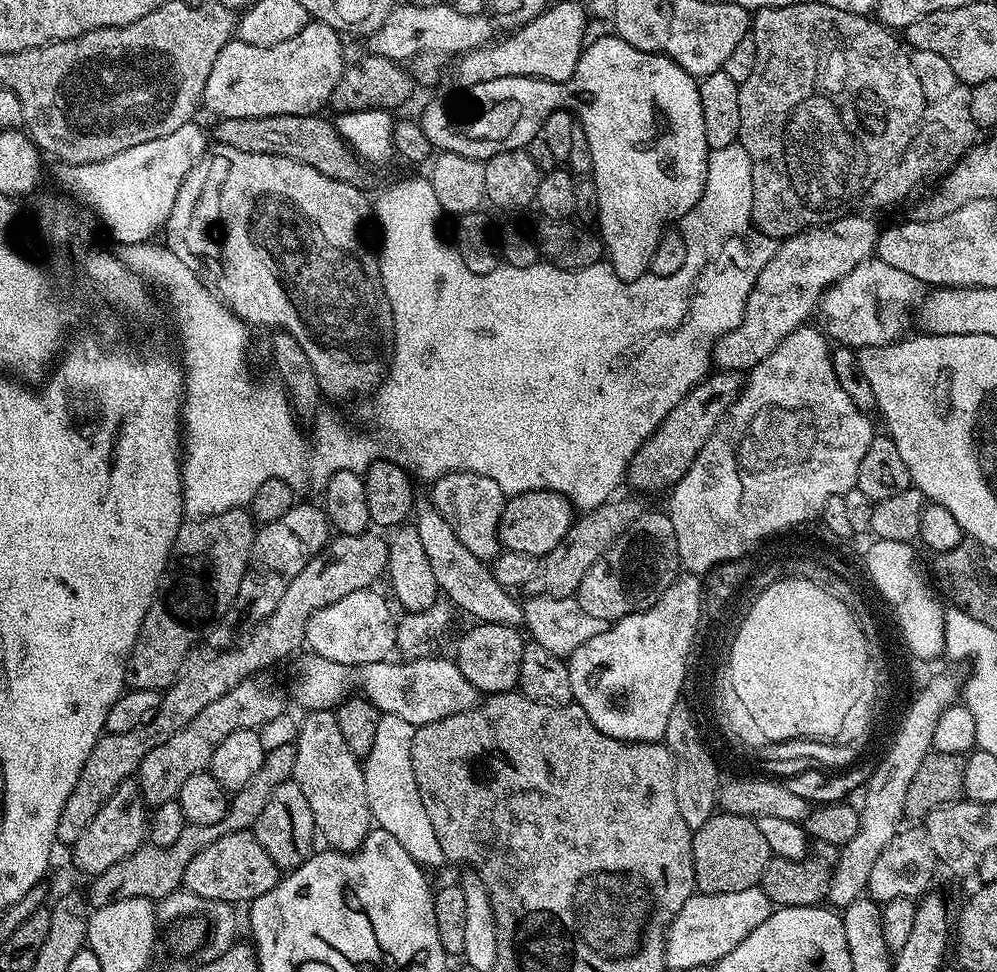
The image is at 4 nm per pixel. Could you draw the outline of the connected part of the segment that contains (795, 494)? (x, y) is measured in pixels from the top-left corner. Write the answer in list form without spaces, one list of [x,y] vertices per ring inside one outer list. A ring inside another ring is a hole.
[[[803,326],[791,332],[788,337],[782,339],[781,344],[768,357],[750,369],[743,381],[740,395],[728,407],[728,412],[718,422],[714,434],[710,434],[706,446],[702,446],[702,450],[698,450],[690,470],[686,470],[686,474],[676,483],[675,488],[671,489],[670,495],[667,497],[669,500],[666,514],[674,526],[674,538],[676,539],[676,549],[680,555],[680,567],[688,564],[689,568],[703,569],[709,564],[715,563],[716,560],[737,556],[737,553],[744,552],[745,548],[749,548],[749,545],[752,545],[757,537],[764,536],[764,533],[772,532],[772,529],[783,527],[785,524],[791,524],[792,521],[803,520],[811,513],[823,513],[821,504],[824,504],[824,501],[830,501],[830,498],[835,496],[847,497],[848,491],[853,491],[856,488],[858,465],[862,463],[862,457],[865,456],[866,450],[870,450],[874,429],[872,429],[871,422],[868,421],[870,419],[869,413],[854,406],[854,402],[850,402],[850,394],[846,394],[846,390],[842,390],[842,386],[834,374],[830,344],[824,341],[824,336],[818,329],[810,327],[812,326]]]

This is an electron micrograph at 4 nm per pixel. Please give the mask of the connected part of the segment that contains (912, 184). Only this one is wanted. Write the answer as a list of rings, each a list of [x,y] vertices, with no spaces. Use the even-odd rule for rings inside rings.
[[[957,83],[950,94],[943,98],[925,103],[920,126],[912,135],[912,144],[894,163],[872,183],[870,197],[876,208],[892,208],[912,196],[924,184],[928,175],[939,177],[956,167],[973,148],[977,147],[978,129],[974,122],[974,114],[970,114],[970,98],[972,88],[967,84]]]

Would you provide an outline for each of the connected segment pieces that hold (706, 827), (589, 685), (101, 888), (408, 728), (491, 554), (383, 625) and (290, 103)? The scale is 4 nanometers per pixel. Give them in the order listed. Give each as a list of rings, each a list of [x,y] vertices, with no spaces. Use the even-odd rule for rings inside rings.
[[[717,811],[692,833],[692,861],[697,889],[709,896],[741,892],[761,883],[768,861],[773,857],[757,821],[751,816]]]
[[[677,575],[675,582],[664,591],[662,598],[658,598],[658,602],[654,602],[654,606],[609,623],[602,634],[590,638],[590,642],[578,646],[578,650],[567,657],[573,701],[586,710],[586,718],[590,718],[602,734],[615,740],[663,741],[666,721],[677,701],[685,652],[692,639],[693,625],[696,625],[698,600],[696,581],[684,580]]]
[[[292,744],[280,746],[278,750],[272,750],[265,755],[262,766],[258,766],[257,772],[252,775],[228,801],[228,813],[218,822],[210,826],[201,824],[185,823],[182,835],[174,846],[154,846],[150,842],[145,843],[134,854],[122,858],[122,862],[114,862],[110,870],[102,870],[102,874],[91,877],[92,884],[86,891],[86,899],[93,909],[106,906],[110,902],[118,902],[122,898],[136,898],[145,896],[147,900],[159,902],[162,897],[168,896],[171,892],[177,891],[183,885],[186,866],[190,866],[190,858],[198,854],[210,842],[230,834],[231,832],[243,832],[251,829],[255,825],[258,814],[262,814],[262,809],[266,807],[266,802],[270,802],[270,794],[278,790],[282,782],[292,779],[294,770],[294,758],[296,750]]]
[[[382,714],[375,728],[374,744],[370,754],[364,758],[363,770],[366,782],[367,804],[371,808],[373,821],[377,827],[386,830],[401,843],[402,848],[414,858],[421,867],[444,866],[442,848],[437,835],[422,806],[417,786],[414,782],[409,748],[413,741],[415,725],[397,715]]]
[[[448,472],[444,476],[439,476],[437,480],[431,481],[430,499],[435,504],[438,511],[450,522],[450,530],[458,534],[458,542],[470,550],[478,559],[485,562],[492,562],[502,552],[500,543],[500,512],[506,503],[506,493],[500,489],[498,482],[494,478],[486,478],[477,472]]]
[[[363,588],[354,594],[346,594],[346,598],[338,598],[338,602],[330,602],[330,606],[322,606],[322,610],[306,622],[304,639],[307,647],[312,647],[309,649],[317,656],[330,658],[330,662],[342,662],[346,666],[362,666],[389,659],[397,651],[398,620],[396,616],[392,617],[393,605],[389,597],[376,591]]]
[[[309,19],[308,24],[294,38],[278,42],[278,46],[250,46],[238,38],[229,40],[214,66],[210,66],[210,78],[206,78],[206,90],[202,101],[205,109],[213,112],[213,117],[221,120],[230,118],[266,118],[267,116],[314,116],[323,113],[332,102],[334,88],[342,78],[346,67],[344,44],[341,33],[320,20]]]

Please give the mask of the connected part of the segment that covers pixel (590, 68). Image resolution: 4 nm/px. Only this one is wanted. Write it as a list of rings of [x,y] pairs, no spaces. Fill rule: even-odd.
[[[609,34],[600,36],[596,41],[589,43],[581,52],[576,63],[576,72],[568,79],[570,84],[570,94],[578,94],[580,99],[580,110],[576,114],[578,117],[578,127],[586,130],[586,142],[590,142],[590,154],[592,155],[591,179],[598,190],[598,235],[606,249],[607,259],[612,259],[611,271],[620,274],[624,272],[629,277],[635,278],[643,276],[652,267],[652,256],[660,247],[662,234],[660,231],[667,226],[671,220],[679,221],[698,202],[698,198],[704,189],[706,182],[706,166],[708,165],[708,153],[710,151],[706,142],[706,126],[702,126],[702,98],[700,97],[700,85],[697,77],[691,76],[678,62],[674,62],[665,56],[659,56],[646,50],[638,50],[630,46],[621,36]]]

